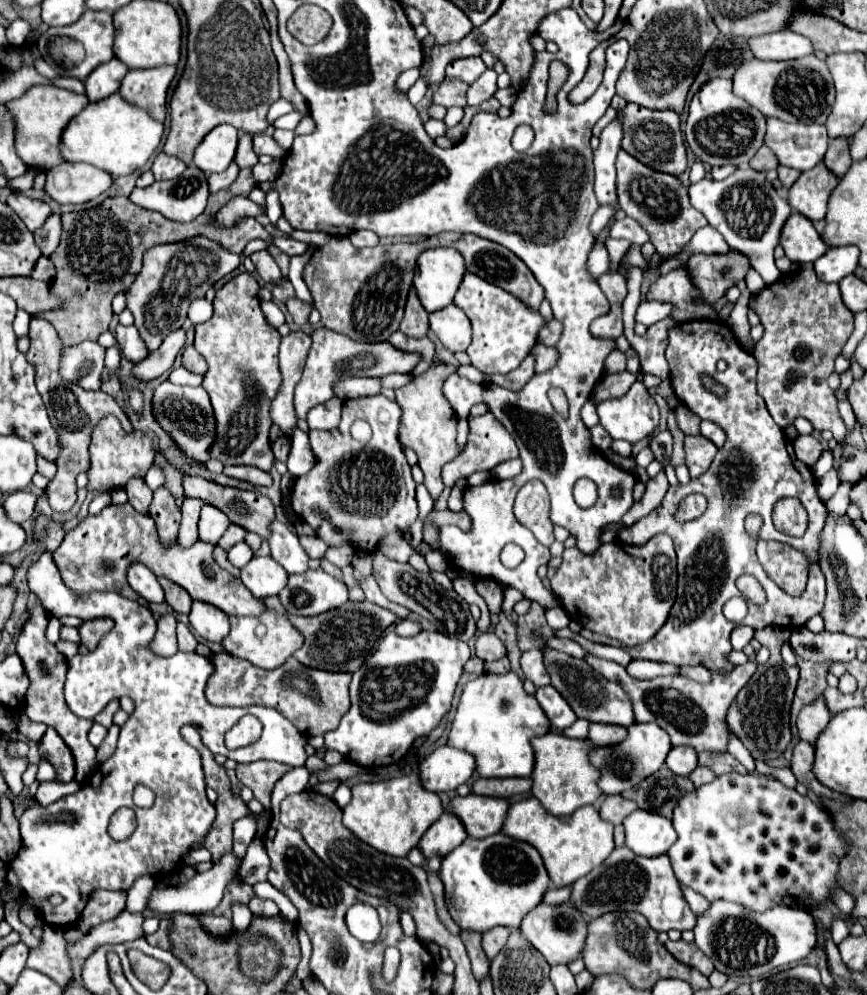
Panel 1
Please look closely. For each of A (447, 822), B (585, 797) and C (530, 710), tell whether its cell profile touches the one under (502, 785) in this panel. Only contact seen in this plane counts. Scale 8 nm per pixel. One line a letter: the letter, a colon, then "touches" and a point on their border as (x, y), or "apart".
A: apart
B: touches (531, 785)
C: touches (505, 777)

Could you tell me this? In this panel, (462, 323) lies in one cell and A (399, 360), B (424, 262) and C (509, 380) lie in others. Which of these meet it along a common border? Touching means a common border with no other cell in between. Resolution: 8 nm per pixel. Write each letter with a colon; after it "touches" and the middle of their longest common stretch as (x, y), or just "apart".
A: apart
B: touches (441, 309)
C: apart

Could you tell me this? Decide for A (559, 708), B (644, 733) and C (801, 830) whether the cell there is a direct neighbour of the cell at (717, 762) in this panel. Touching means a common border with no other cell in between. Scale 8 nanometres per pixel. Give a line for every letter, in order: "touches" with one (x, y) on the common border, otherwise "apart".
A: apart
B: apart
C: touches (732, 771)

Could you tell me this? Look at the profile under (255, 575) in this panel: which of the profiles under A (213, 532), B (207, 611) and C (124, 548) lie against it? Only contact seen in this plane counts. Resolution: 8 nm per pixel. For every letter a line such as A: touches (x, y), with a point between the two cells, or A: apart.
A: apart
B: apart
C: touches (248, 590)

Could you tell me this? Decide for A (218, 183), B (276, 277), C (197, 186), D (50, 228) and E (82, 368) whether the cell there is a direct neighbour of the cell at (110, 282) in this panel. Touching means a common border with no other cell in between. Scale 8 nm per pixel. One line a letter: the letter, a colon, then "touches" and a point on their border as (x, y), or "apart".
A: touches (227, 185)
B: touches (276, 263)
C: touches (167, 217)
D: touches (60, 235)
E: touches (80, 342)

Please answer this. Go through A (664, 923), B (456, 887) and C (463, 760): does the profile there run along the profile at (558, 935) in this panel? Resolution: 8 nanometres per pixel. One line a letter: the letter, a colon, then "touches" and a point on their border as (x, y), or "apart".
A: touches (578, 910)
B: touches (527, 913)
C: apart

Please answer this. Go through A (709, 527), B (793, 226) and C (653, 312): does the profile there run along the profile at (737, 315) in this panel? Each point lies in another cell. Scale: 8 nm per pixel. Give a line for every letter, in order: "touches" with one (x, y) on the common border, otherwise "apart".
A: touches (733, 333)
B: apart
C: apart

